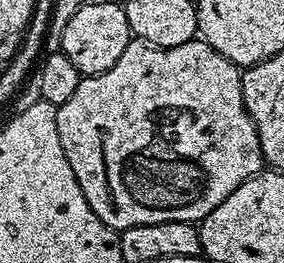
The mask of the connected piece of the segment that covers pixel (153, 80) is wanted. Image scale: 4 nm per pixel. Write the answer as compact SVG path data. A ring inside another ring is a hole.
M133 39L129 47L125 47L121 59L109 67L109 71L101 71L101 75L92 77L80 76L77 91L73 91L70 99L65 99L55 111L57 115L57 135L61 139L61 147L65 151L65 159L69 159L69 167L73 167L73 175L77 175L77 183L81 183L81 191L85 191L85 199L89 199L89 207L110 229L122 231L129 227L137 227L145 223L165 223L166 221L189 221L198 223L213 211L241 183L245 183L253 175L257 175L264 168L265 162L261 155L261 143L257 135L257 127L253 119L247 114L243 88L241 87L241 69L234 65L225 55L221 55L209 43L196 39L189 43L181 43L181 47L157 47L148 41Z

